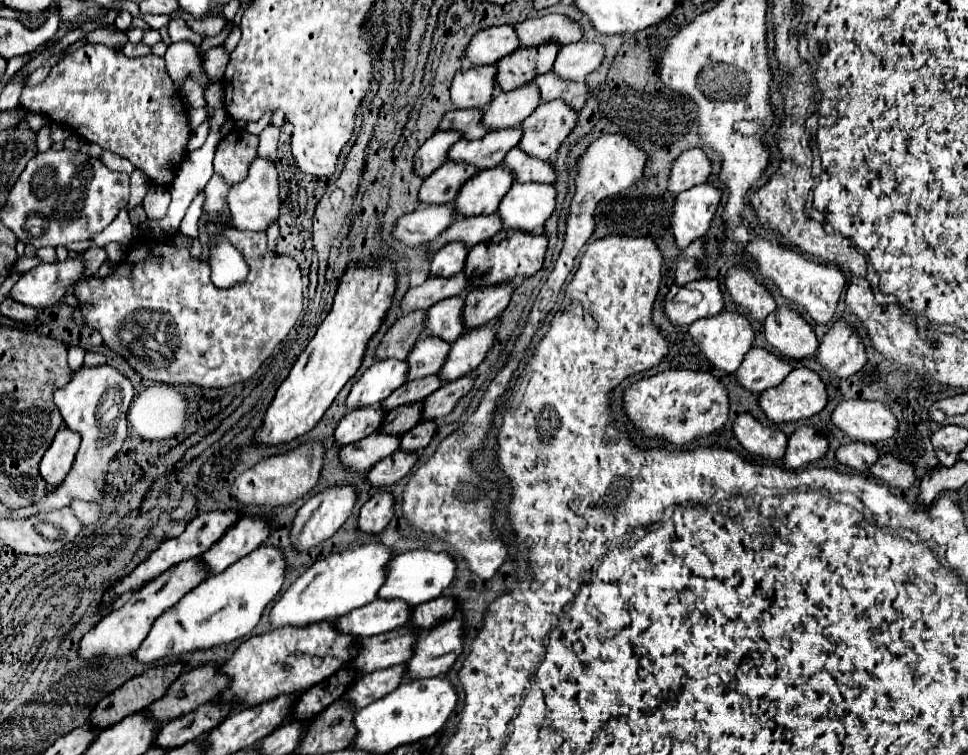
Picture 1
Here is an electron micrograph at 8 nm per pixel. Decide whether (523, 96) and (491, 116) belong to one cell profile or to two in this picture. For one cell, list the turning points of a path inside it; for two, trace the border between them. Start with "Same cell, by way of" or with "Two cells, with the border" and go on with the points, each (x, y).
Same cell, by way of (508, 107)

